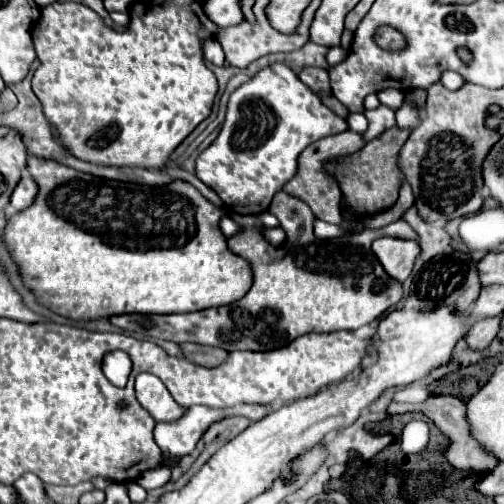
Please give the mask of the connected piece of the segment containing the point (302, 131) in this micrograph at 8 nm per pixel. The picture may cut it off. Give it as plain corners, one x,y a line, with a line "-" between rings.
273,63
261,69
237,91
233,91
233,95
229,97
225,123
217,139
199,153
195,173
221,197
227,209
241,215
257,215
269,209
273,195
297,173
297,159
305,147
327,135
335,135
347,129
347,121
335,115
329,107
325,107
323,101
297,77
297,73
289,65

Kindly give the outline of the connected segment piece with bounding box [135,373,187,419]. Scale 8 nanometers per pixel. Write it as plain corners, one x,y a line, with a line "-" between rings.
139,373
135,381
139,403
155,417
155,419
177,419
187,409
173,401
167,387
153,373

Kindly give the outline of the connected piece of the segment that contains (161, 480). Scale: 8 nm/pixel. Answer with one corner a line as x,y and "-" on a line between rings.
159,467
159,469
151,469
151,471
147,471
147,473
143,473
143,477
139,477
137,481
139,481
139,485
143,487
143,489
157,489
157,487
163,487
167,481
171,479
171,473
169,473
169,469
165,469
165,467

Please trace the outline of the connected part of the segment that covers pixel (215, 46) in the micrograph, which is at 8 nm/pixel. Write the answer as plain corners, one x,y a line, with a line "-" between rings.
205,41
205,59
211,61
213,65
225,65
225,55
223,55
223,49
217,41

